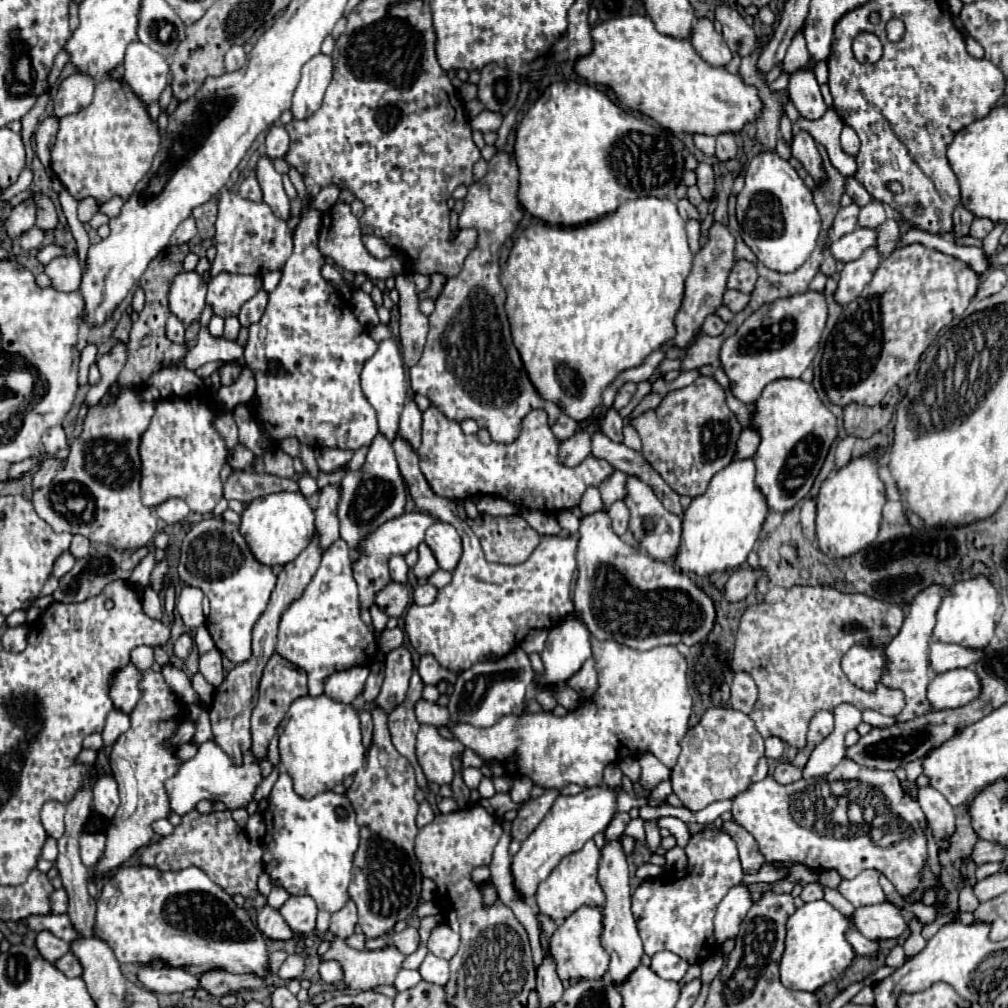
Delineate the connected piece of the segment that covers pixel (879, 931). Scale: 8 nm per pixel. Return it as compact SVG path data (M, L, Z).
M890 902L858 908L854 914L854 924L858 932L870 940L896 940L906 930L900 908Z

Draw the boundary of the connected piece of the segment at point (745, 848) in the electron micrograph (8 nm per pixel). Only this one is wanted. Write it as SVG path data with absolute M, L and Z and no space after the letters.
M724 822L722 826L724 832L728 832L736 844L738 844L738 852L740 852L740 862L742 868L750 868L750 870L758 870L758 866L762 866L762 854L758 852L758 844L756 840L736 822Z

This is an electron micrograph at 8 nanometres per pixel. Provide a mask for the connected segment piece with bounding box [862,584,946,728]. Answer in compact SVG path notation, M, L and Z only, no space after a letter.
M930 584L930 588L924 588L918 596L914 596L914 600L908 608L908 616L906 616L898 636L886 646L888 664L886 664L886 672L882 676L882 684L904 690L904 694L906 694L904 710L896 718L884 716L884 714L874 712L874 710L864 710L862 720L866 724L876 726L876 728L886 728L886 726L892 726L896 722L906 722L906 720L912 720L916 716L922 716L922 714L934 710L934 708L930 708L930 700L926 696L930 680L934 678L934 672L928 666L928 646L932 640L932 630L936 626L936 612L940 608L944 594L946 594L946 588L938 588L938 584Z

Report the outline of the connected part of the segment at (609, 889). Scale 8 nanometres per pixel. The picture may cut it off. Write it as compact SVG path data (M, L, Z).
M618 812L614 816L614 820L610 822L610 826L606 828L606 840L608 844L602 848L602 858L600 858L600 868L598 868L598 878L600 884L606 892L606 904L604 904L604 932L602 932L602 946L606 948L606 952L610 954L610 976L616 984L622 984L628 980L630 972L634 972L634 968L638 968L640 958L644 954L642 950L642 940L640 934L636 930L636 920L630 912L630 884L628 884L628 864L626 864L626 856L622 852L622 832L626 828L626 824L630 822L630 814L626 812Z

